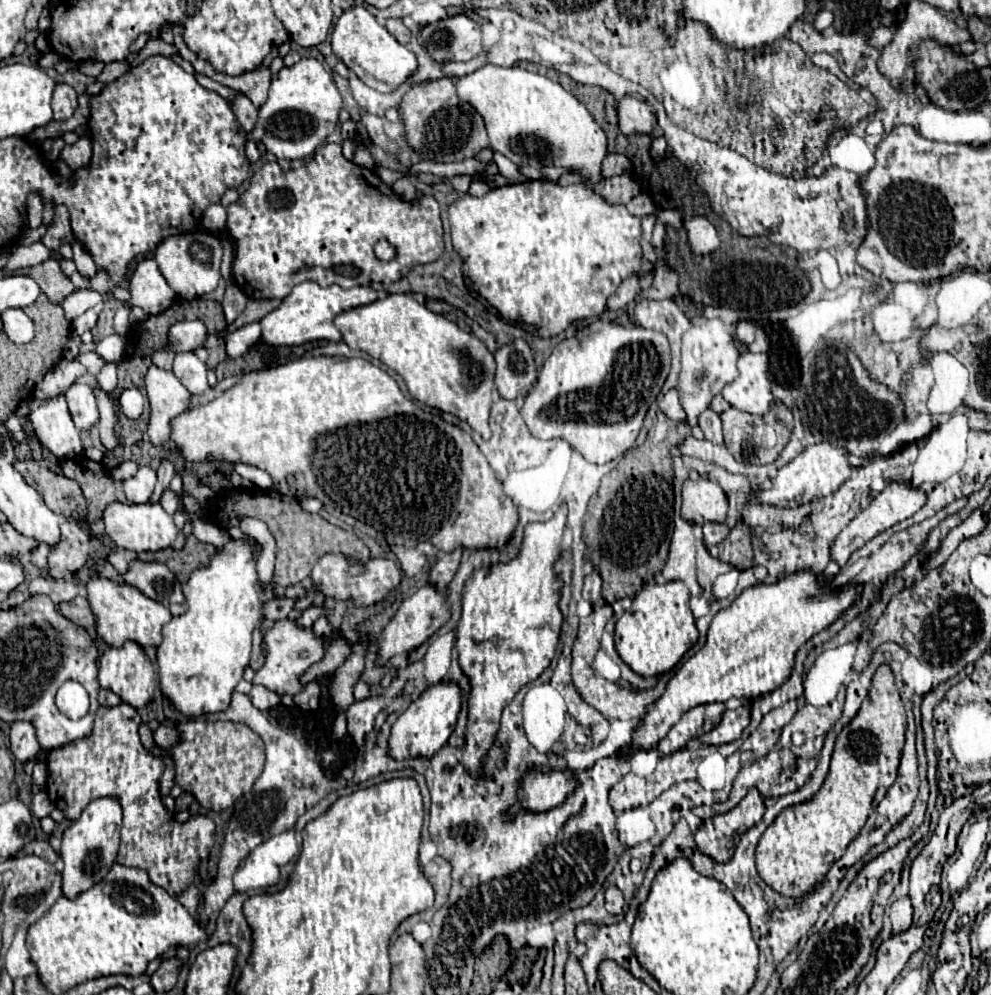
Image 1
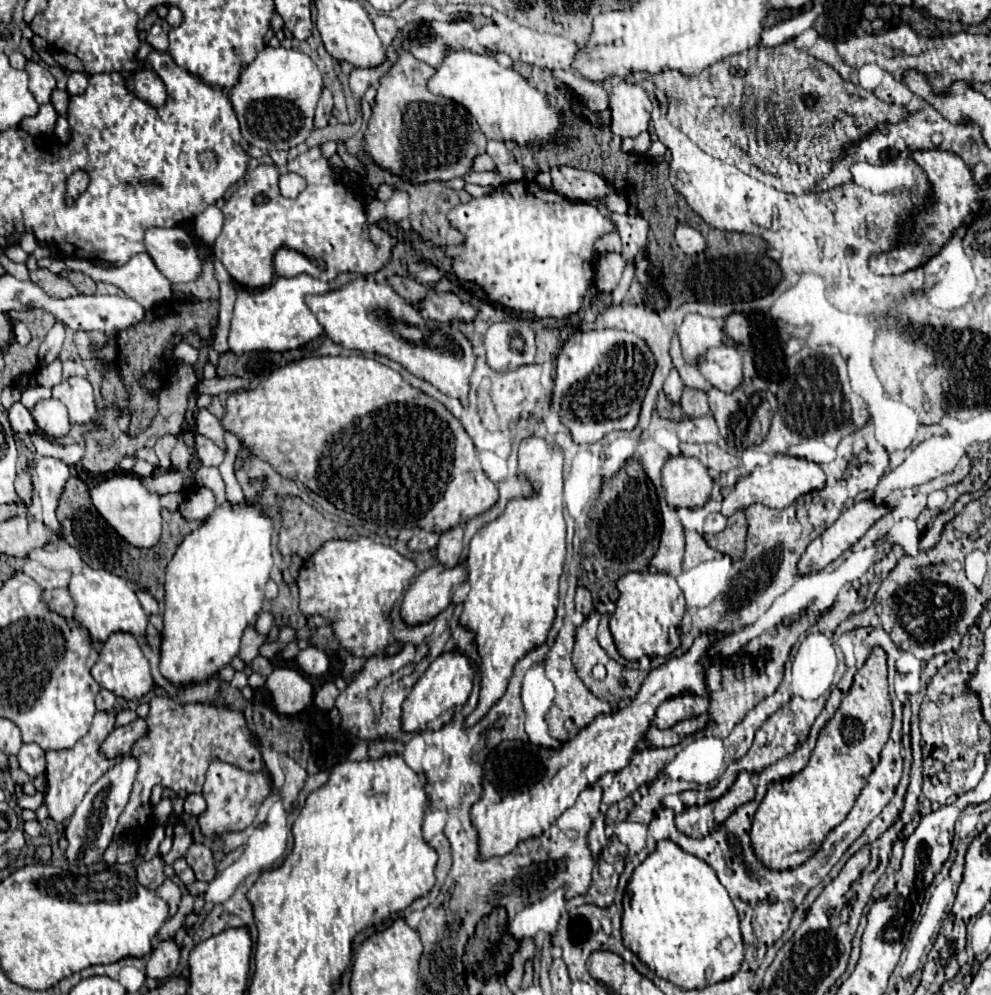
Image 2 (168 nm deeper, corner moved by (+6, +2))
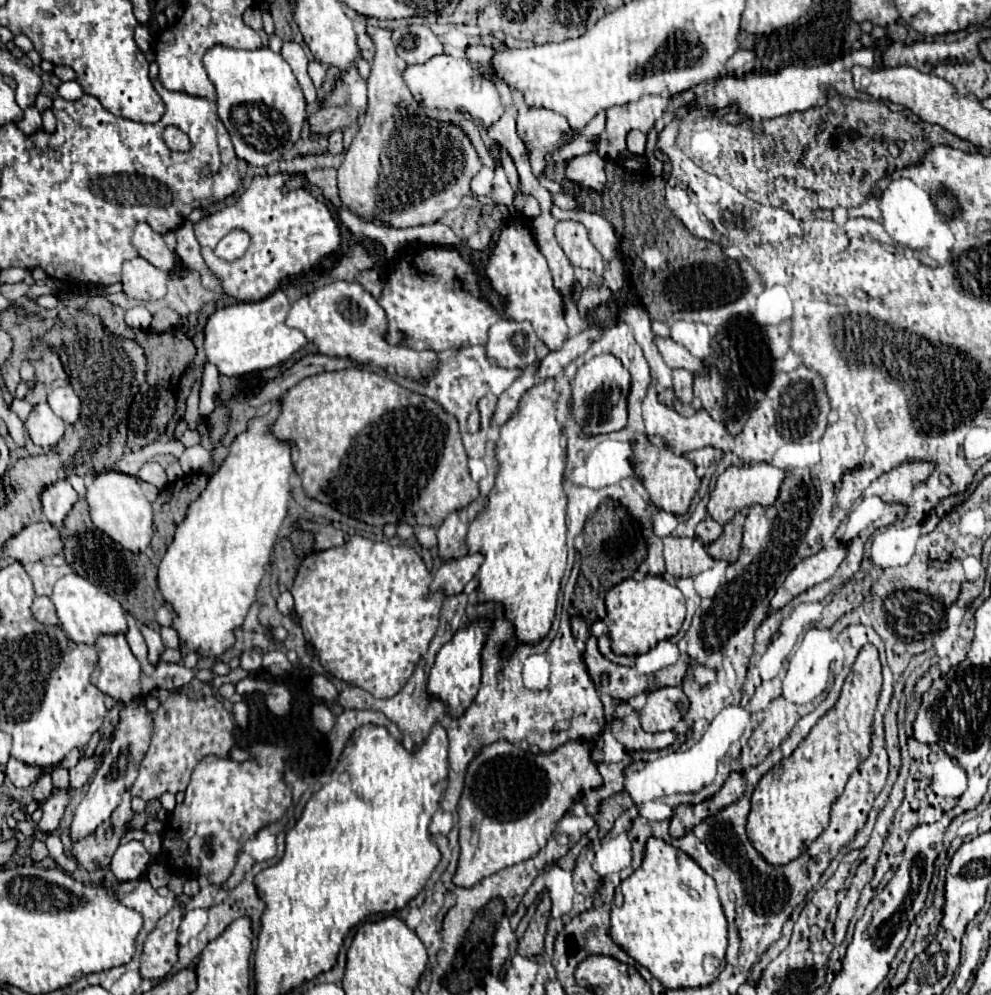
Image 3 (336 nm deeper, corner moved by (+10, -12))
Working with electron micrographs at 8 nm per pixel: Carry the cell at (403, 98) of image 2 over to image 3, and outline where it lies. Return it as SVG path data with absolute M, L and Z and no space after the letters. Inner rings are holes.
M370 24L366 26L366 32L368 32L368 36L372 38L372 42L374 42L374 46L376 46L376 54L374 54L374 62L372 62L372 72L370 72L370 76L368 76L368 110L366 110L364 124L362 124L360 132L356 134L356 138L354 138L350 150L346 152L346 156L344 156L344 160L342 160L340 168L338 168L338 194L340 194L340 200L342 200L342 204L344 204L350 212L354 212L358 218L362 218L362 220L366 220L366 222L374 222L376 226L408 228L408 226L434 224L434 222L438 222L448 210L454 210L464 196L470 194L470 180L472 180L472 176L478 174L478 170L482 168L482 164L480 164L480 160L478 160L478 154L476 154L474 146L470 144L470 140L466 138L466 134L464 134L458 126L454 126L454 124L442 124L442 122L430 120L430 118L426 118L426 116L412 116L412 114L408 112L408 110L412 108L414 98L412 98L410 90L406 88L406 84L402 82L402 70L406 68L406 62L404 62L404 60L396 54L396 50L394 50L394 44L392 44L392 40L390 40L390 34L392 34L392 32L386 30L386 28L370 26Z

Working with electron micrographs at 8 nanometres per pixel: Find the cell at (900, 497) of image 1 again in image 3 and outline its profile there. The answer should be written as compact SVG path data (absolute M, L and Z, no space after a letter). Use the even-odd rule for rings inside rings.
M836 542L834 546L820 550L818 554L814 554L810 558L804 558L804 562L800 562L788 574L784 584L776 590L776 594L770 602L770 612L776 612L776 610L784 608L798 594L802 594L808 588L828 580L836 572L836 568L840 566L844 556L846 556L846 546Z

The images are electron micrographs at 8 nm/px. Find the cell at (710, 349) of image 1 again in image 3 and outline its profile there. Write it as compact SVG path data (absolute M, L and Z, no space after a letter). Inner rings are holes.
M674 322L670 326L670 338L676 340L678 344L686 346L690 354L694 354L696 358L704 360L712 354L712 348L710 348L710 332L706 328L706 324L702 322Z

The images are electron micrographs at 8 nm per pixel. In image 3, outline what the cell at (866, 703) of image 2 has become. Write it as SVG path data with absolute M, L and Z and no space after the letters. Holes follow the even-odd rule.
M864 646L844 680L836 706L816 722L808 738L784 762L768 770L756 784L750 798L746 832L766 862L776 866L788 864L828 828L832 802L842 794L850 774L870 754L872 718L880 688L882 670L878 650Z

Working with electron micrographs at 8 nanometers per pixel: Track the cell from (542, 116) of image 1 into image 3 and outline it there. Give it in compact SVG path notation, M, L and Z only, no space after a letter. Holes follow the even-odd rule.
M438 54L436 58L430 58L424 64L416 66L406 66L404 68L404 82L410 88L410 92L416 96L416 100L424 98L426 108L444 108L444 110L460 110L466 108L472 118L478 118L484 122L488 128L492 122L496 122L502 114L502 104L500 104L500 94L494 88L492 82L482 82L476 86L472 82L472 66L464 62L462 58L452 58L448 54Z

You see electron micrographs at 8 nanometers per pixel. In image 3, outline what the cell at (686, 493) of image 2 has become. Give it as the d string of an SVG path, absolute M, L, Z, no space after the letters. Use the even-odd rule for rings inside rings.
M648 438L634 440L632 442L634 452L634 470L636 476L642 480L642 486L650 494L650 500L656 504L656 508L670 512L670 514L684 514L700 486L700 478L694 472L694 464L688 458L676 456L668 446L656 446L648 442Z

